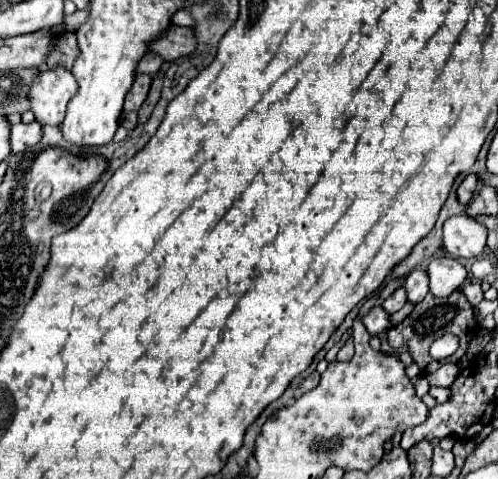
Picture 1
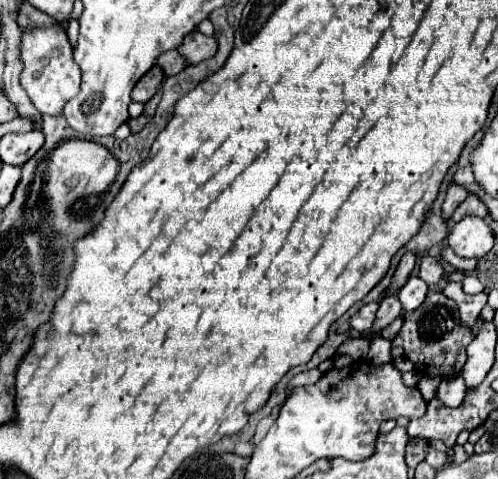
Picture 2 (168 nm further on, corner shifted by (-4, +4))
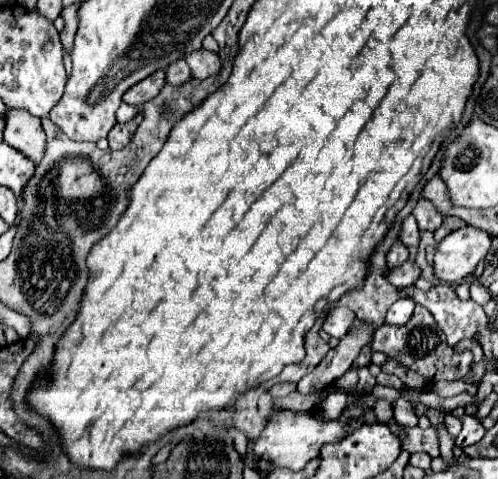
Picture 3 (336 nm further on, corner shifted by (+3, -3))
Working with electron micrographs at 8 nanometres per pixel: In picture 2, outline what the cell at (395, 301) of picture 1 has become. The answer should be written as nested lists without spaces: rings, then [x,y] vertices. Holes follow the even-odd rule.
[[[388,295],[380,301],[380,309],[376,313],[376,325],[370,331],[364,331],[362,337],[370,337],[370,333],[376,333],[380,329],[384,329],[386,325],[390,325],[402,311],[402,303],[398,299],[398,295]]]

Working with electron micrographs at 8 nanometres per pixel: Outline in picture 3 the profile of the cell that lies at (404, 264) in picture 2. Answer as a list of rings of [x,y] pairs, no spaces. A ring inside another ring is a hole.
[[[395,242],[395,244],[391,246],[391,250],[387,252],[387,264],[389,264],[389,266],[403,264],[407,256],[409,256],[409,250],[407,250],[407,246],[405,246],[403,242]]]

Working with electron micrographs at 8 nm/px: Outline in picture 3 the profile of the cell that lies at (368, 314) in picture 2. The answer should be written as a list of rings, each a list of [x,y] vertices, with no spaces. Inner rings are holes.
[[[333,306],[329,310],[329,314],[327,314],[327,318],[325,318],[325,322],[323,322],[321,328],[329,336],[343,338],[349,332],[353,320],[355,320],[355,316],[353,316],[353,312],[349,312],[349,308],[345,308],[345,306]]]

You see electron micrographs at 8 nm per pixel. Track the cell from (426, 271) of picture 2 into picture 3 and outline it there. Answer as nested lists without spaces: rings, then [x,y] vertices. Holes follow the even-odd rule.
[[[405,260],[401,266],[391,268],[389,274],[385,272],[385,278],[387,278],[387,282],[391,282],[397,288],[405,288],[405,286],[411,286],[419,278],[419,268],[415,266],[415,262]]]

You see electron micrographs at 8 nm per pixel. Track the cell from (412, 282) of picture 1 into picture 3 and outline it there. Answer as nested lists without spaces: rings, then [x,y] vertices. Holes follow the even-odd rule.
[[[397,300],[387,310],[385,324],[391,324],[391,326],[403,326],[403,324],[407,324],[409,318],[411,318],[411,314],[413,314],[413,308],[415,308],[415,304],[411,300]]]

